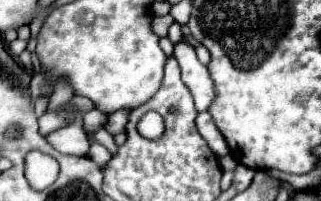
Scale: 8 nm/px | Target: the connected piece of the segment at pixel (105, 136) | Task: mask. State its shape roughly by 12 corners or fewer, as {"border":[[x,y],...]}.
{"border":[[104,128],[90,134],[90,142],[104,144],[112,154],[118,150]]}

